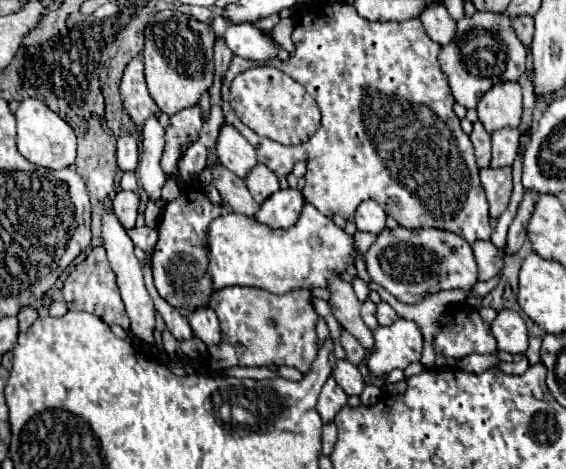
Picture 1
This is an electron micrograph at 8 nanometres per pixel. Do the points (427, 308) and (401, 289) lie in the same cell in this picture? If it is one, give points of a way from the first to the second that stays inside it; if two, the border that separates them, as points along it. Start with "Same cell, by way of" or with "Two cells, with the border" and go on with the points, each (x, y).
Two cells, with the border (362, 255), (370, 279), (388, 291), (388, 293), (391, 293), (398, 301), (405, 304), (419, 303), (428, 295), (439, 293), (440, 291), (473, 288)

